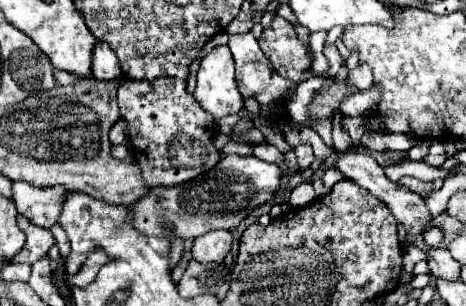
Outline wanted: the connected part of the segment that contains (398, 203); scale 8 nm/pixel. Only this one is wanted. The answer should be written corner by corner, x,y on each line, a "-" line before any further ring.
350,151
350,153
340,155
340,159
338,159
338,163
336,163
336,169
340,169
340,171
342,171
350,181
354,181
356,185
368,189
374,197
378,197
378,199
390,209
390,213
394,215
396,223
400,223
400,225
406,229
408,235
412,235
412,237
422,237
422,235
426,233
426,229
430,227
432,215
430,215
430,211
428,211
424,199
422,199
418,193
414,193
414,191
402,187
400,183
390,181
390,179
384,175
384,169
376,163
374,157
370,157
370,155
366,155
366,153

